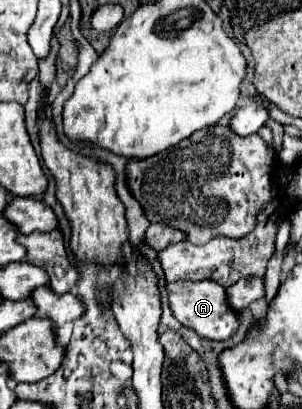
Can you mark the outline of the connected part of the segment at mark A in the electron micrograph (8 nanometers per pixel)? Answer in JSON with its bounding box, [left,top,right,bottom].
[165,281,239,341]

